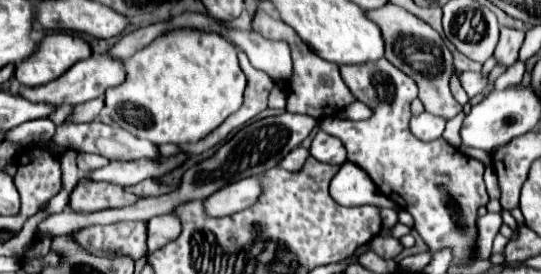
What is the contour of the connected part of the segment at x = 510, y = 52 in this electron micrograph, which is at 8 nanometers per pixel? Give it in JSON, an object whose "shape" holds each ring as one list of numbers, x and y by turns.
{"shape":[[502,27,500,29,500,41,496,45,496,59,498,63,504,63,504,65,512,65,516,59,518,59,518,49,524,41,524,33,522,29,512,29,512,27]]}

